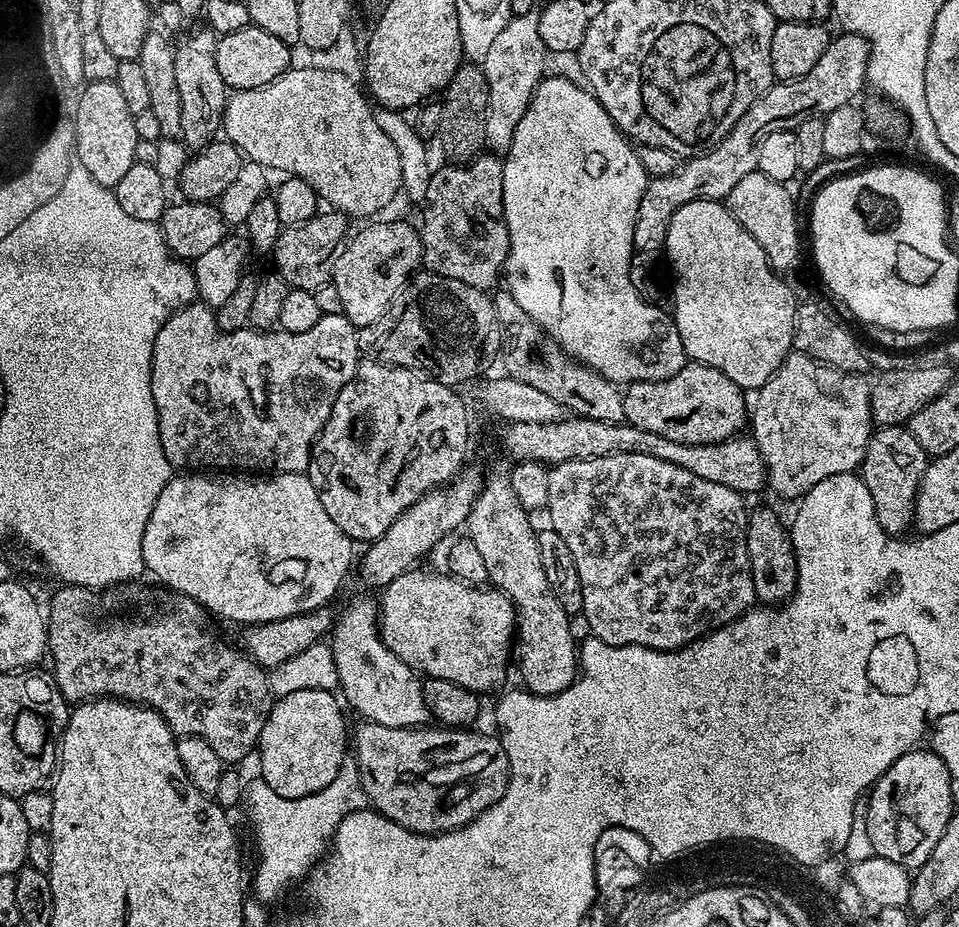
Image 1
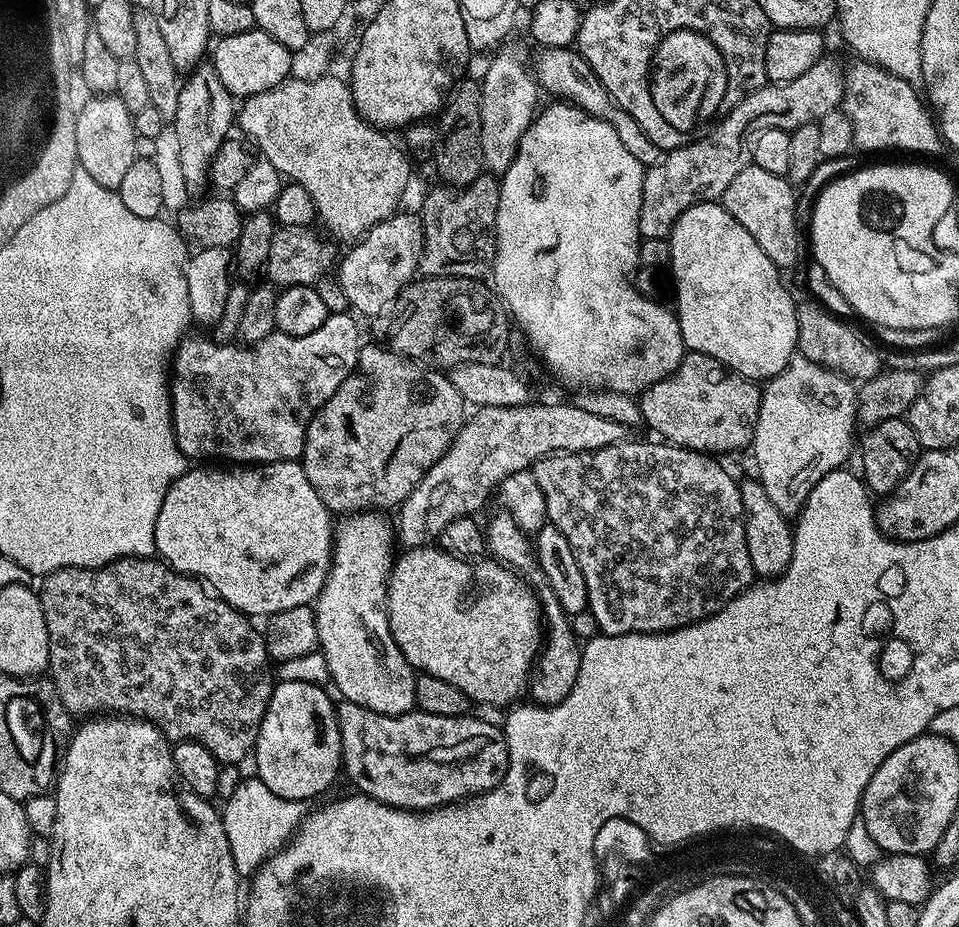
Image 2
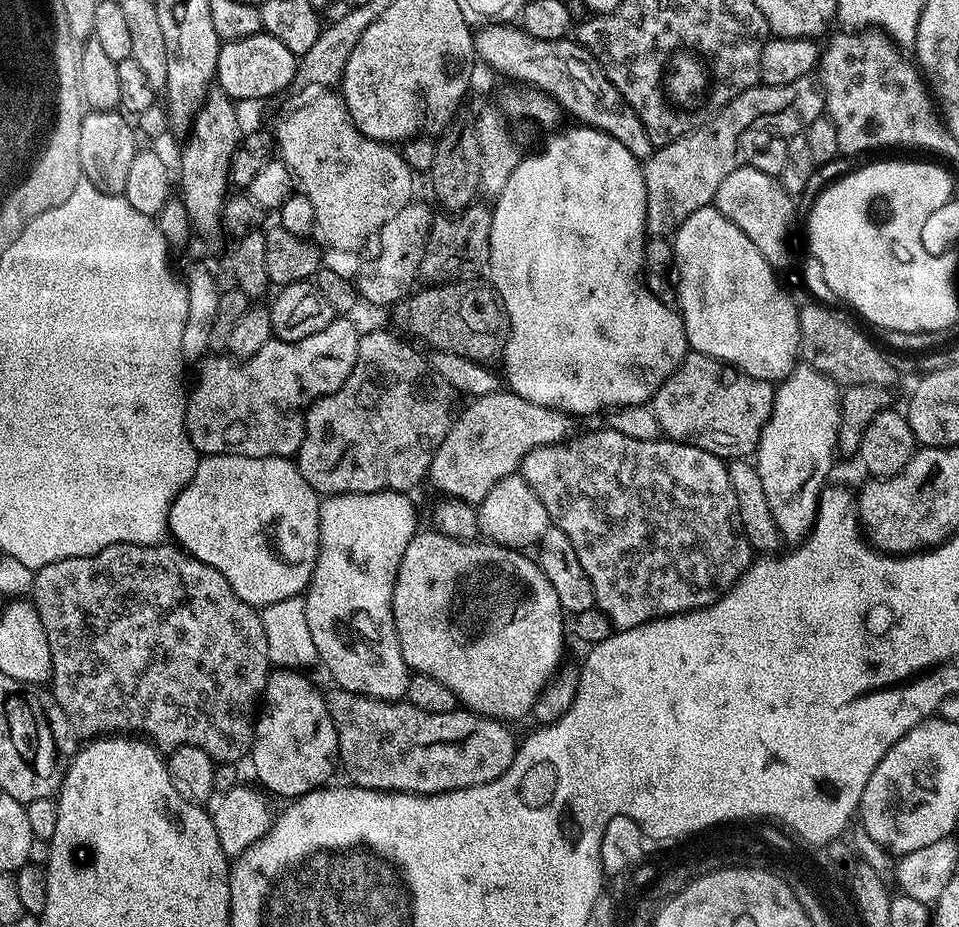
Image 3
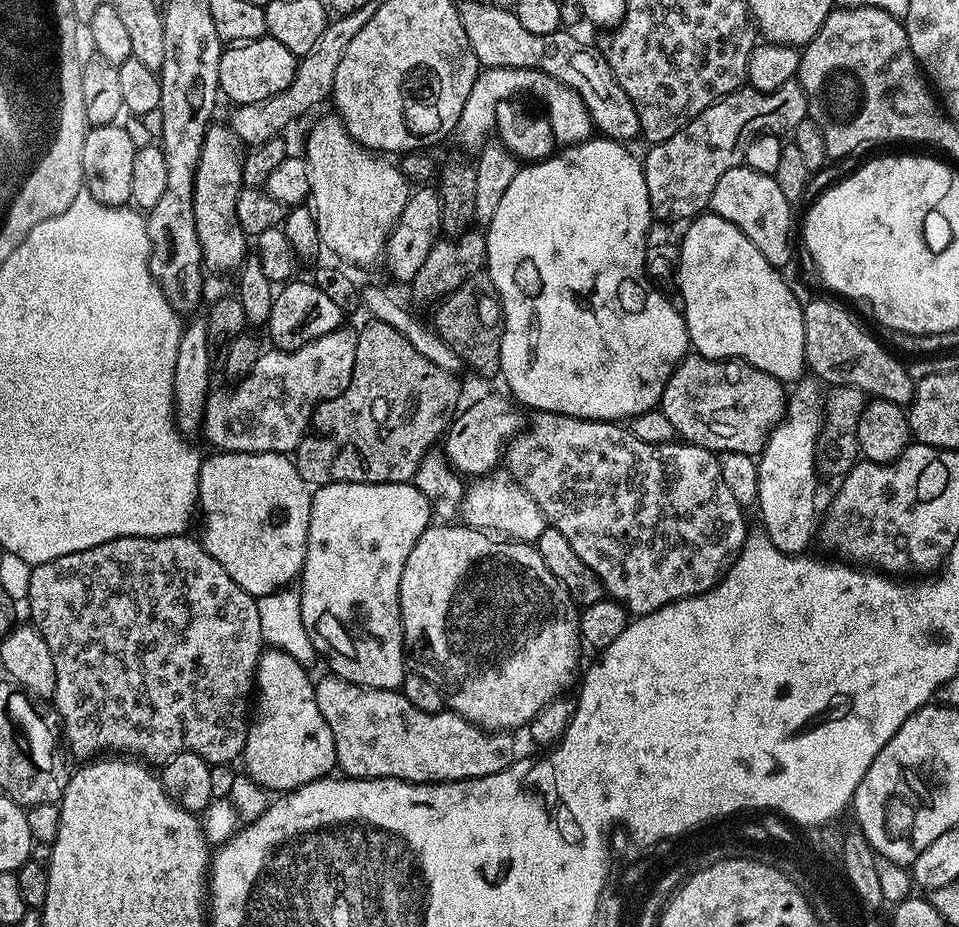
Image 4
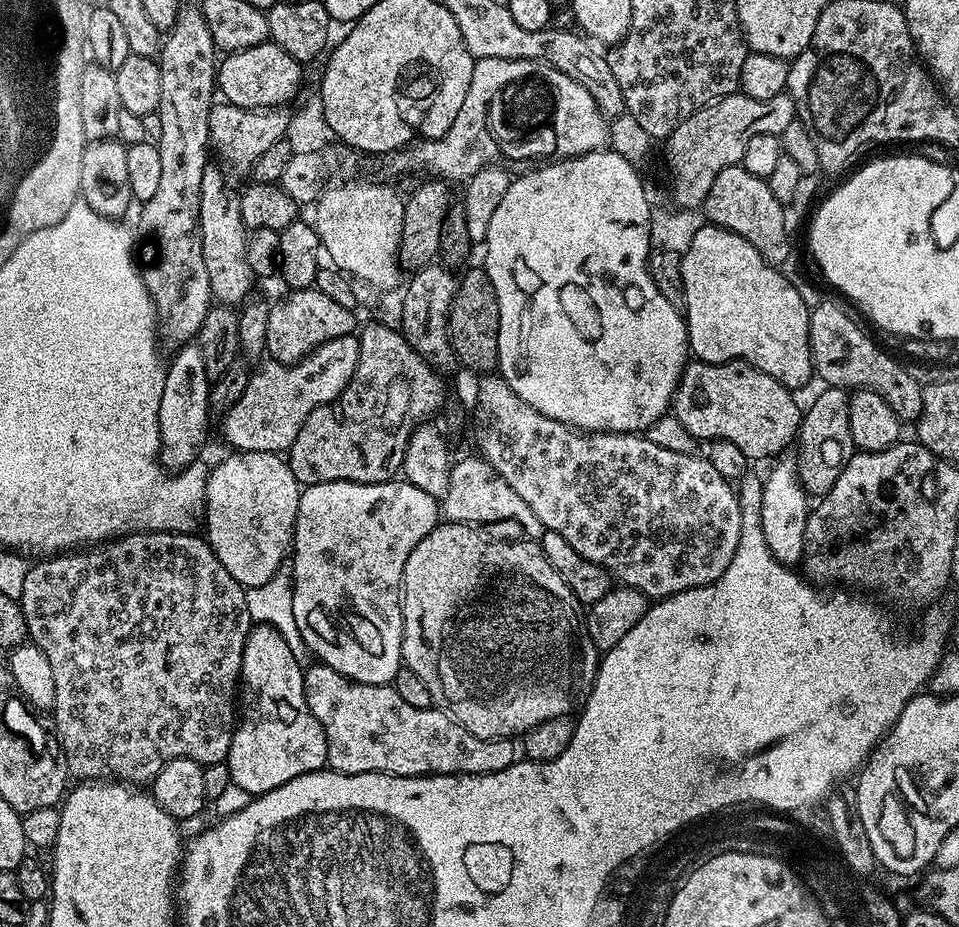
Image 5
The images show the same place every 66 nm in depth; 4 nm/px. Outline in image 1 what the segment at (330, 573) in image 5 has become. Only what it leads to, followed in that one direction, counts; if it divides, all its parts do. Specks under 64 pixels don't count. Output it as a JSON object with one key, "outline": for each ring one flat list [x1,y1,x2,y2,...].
{"outline":[[360,596,357,600,350,601,341,612,338,612,330,633,330,645,340,680,338,688,340,692,344,691,343,703,349,709,352,707,358,715,364,716,360,718,373,724,395,728,419,728,429,723,430,717,421,677,413,668,406,666,406,662,402,662,402,658,398,658,398,654,394,654,394,650,390,650,381,638,378,604,375,599,367,600,366,597]]}

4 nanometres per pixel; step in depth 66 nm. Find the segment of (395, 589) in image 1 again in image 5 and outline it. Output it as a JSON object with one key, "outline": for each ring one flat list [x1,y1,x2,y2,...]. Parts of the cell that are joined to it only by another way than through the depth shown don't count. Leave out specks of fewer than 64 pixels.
{"outline":[[440,522,410,550,402,585,402,664,426,682,433,701,444,700,443,707,452,719,478,738,516,738,541,720,552,719,554,709,540,700,543,696,572,700,576,688,590,690,594,686,598,651,587,632,580,600,574,598,558,570,550,566,535,539,495,544,476,532,467,524]]}

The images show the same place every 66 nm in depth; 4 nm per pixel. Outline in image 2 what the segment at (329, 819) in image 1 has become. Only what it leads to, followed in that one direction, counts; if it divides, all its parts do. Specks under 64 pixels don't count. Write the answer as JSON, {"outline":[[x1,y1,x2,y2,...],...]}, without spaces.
{"outline":[[258,778,251,779,241,779,238,790,234,790,234,795,222,804,230,854,234,858,236,871,244,878,251,877,266,861,275,856,296,835,296,829,306,817,305,801,278,798,278,794,274,794,274,790,266,786,266,782]]}

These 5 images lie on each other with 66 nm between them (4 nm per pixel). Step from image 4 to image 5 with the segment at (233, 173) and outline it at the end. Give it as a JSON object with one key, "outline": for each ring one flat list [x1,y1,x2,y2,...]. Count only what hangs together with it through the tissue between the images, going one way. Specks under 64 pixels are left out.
{"outline":[[209,166,202,174,202,194,200,195,202,258,210,274,213,297,229,306,240,306,253,295,254,277,248,261,250,229,242,222,240,192,228,185,228,180,224,177,225,169,220,168]]}

